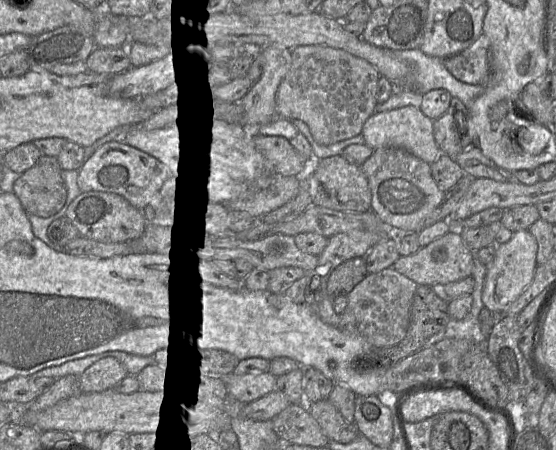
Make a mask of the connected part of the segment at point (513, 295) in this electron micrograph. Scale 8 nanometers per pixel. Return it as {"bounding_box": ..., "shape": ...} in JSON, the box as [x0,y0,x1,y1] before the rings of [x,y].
{"bounding_box":[482,230,538,315],"shape":[[[520,230],[513,232],[508,242],[496,246],[493,261],[486,265],[482,301],[486,308],[502,315],[502,311],[514,302],[532,282],[537,267],[538,244],[529,230]]]}

